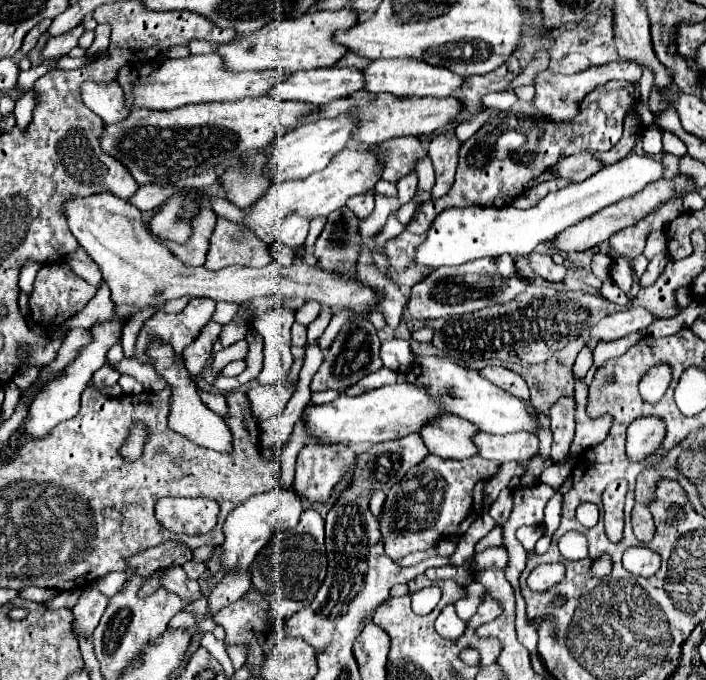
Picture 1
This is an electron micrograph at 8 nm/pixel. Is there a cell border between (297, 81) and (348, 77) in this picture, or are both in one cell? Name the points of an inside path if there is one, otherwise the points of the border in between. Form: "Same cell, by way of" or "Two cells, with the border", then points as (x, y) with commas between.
Same cell, by way of (320, 87), (337, 78)

